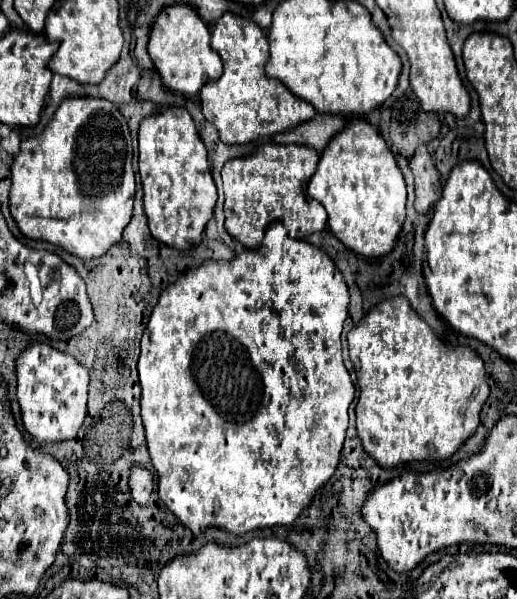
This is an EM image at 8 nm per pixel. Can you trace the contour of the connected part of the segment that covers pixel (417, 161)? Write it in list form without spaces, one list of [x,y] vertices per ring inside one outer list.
[[[421,145],[409,161],[409,167],[415,177],[415,211],[427,213],[441,193],[441,179],[433,165],[431,153],[425,145]]]

